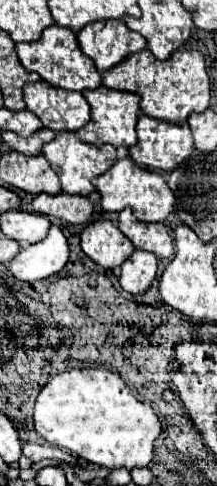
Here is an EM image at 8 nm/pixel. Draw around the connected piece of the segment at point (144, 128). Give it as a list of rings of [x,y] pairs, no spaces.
[[[143,114],[137,122],[137,138],[129,156],[151,170],[171,172],[193,152],[193,136],[187,124],[169,124]]]

